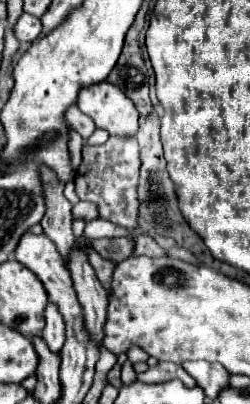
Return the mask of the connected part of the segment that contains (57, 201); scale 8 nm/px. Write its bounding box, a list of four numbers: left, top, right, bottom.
[40,167,76,257]

